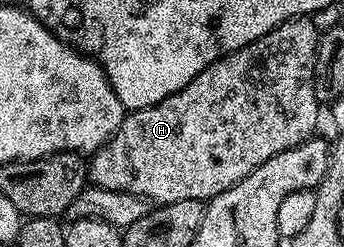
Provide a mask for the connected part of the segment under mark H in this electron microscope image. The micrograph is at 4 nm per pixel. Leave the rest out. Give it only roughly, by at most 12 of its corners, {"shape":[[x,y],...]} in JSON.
{"shape":[[293,17],[130,110],[90,180],[202,201],[316,136]]}

